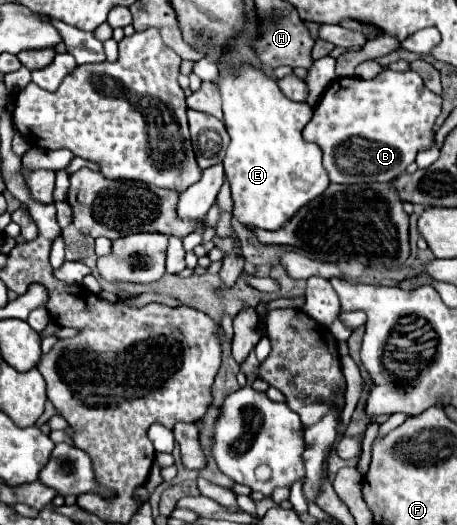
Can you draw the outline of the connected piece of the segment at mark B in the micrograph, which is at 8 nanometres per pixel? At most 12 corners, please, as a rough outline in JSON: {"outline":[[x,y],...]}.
{"outline":[[417,72],[337,78],[303,136],[331,182],[391,182],[433,146]]}

